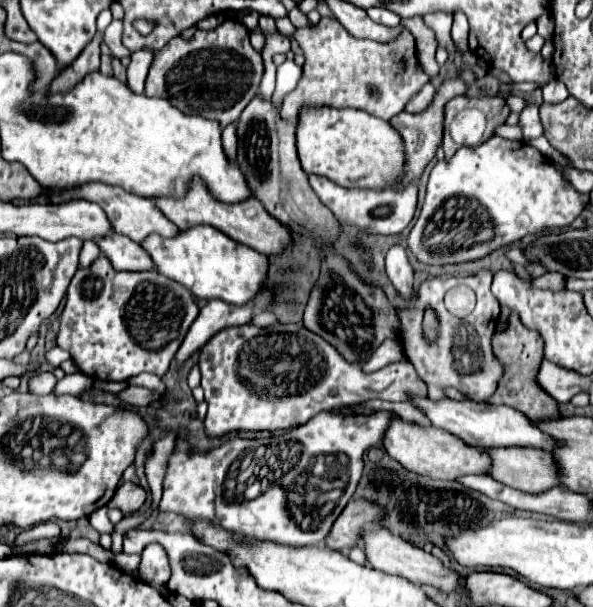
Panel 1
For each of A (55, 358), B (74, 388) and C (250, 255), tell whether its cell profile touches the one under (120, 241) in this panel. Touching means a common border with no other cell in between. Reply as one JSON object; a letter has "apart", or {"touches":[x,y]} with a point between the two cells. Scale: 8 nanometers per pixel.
{"A":"apart","B":"apart","C":{"touches":[148,254]}}

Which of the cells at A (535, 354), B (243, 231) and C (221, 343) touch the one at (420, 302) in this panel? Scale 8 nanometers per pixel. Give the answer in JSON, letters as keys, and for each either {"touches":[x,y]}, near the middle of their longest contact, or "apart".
{"A":{"touches":[500,364]},"B":"apart","C":{"touches":[417,374]}}

